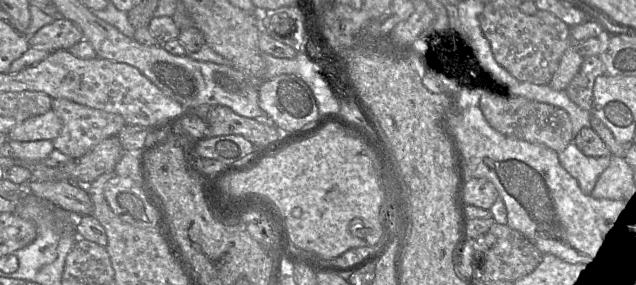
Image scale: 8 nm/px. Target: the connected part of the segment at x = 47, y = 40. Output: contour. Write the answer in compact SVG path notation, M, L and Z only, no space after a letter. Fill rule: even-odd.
M57 17L40 28L30 39L29 46L46 50L68 50L84 39L82 31L71 21Z

